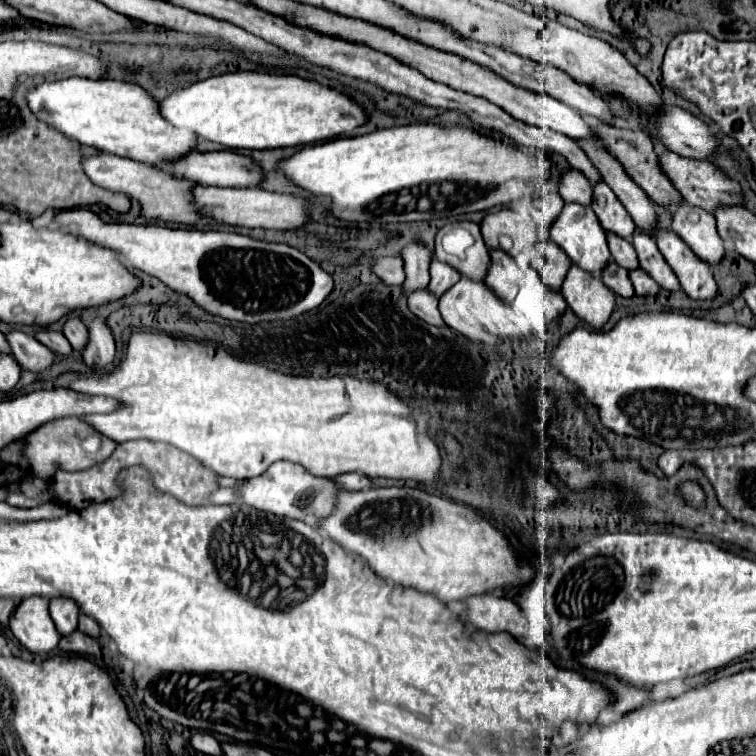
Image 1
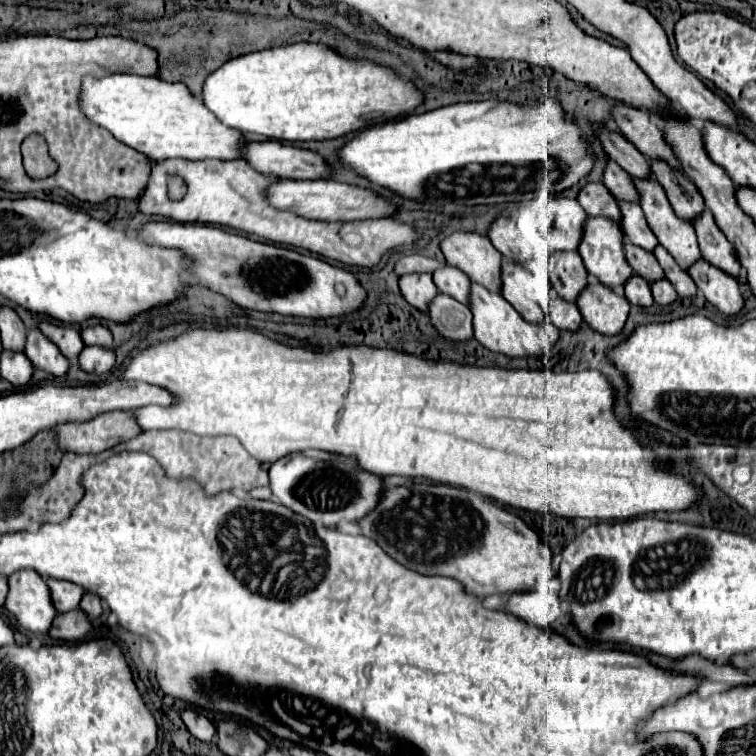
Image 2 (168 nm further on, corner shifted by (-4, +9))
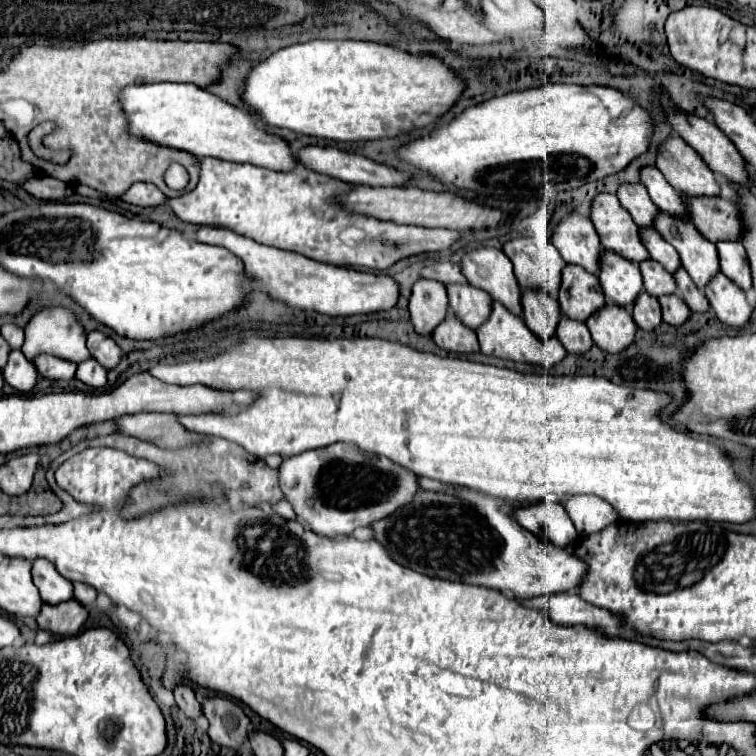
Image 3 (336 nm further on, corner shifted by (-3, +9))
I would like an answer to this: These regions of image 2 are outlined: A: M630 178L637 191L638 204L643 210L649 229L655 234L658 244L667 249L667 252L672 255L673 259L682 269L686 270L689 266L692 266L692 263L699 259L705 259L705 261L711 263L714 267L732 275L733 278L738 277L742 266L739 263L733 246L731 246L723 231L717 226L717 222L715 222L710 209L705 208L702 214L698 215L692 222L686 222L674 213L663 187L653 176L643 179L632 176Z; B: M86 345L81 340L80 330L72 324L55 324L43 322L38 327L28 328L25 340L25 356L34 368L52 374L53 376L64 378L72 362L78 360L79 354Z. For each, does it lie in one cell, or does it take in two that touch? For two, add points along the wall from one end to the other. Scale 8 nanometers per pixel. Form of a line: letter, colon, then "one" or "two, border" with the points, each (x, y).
A: two, border (692, 222), (697, 246), (702, 258)
B: two, border (38, 327), (55, 345), (70, 363)

